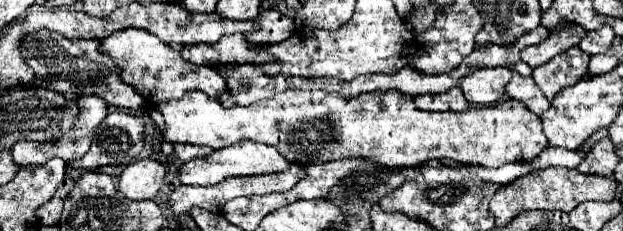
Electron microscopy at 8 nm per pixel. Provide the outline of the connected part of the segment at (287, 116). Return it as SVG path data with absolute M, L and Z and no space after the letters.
M396 89L350 98L324 91L284 91L250 107L224 109L216 99L196 91L186 93L180 101L160 101L156 109L166 119L164 139L170 143L224 149L250 139L276 147L286 161L300 165L364 157L384 167L416 167L430 159L500 167L518 157L532 159L548 147L540 117L512 99L494 107L440 113L416 109L413 97Z

